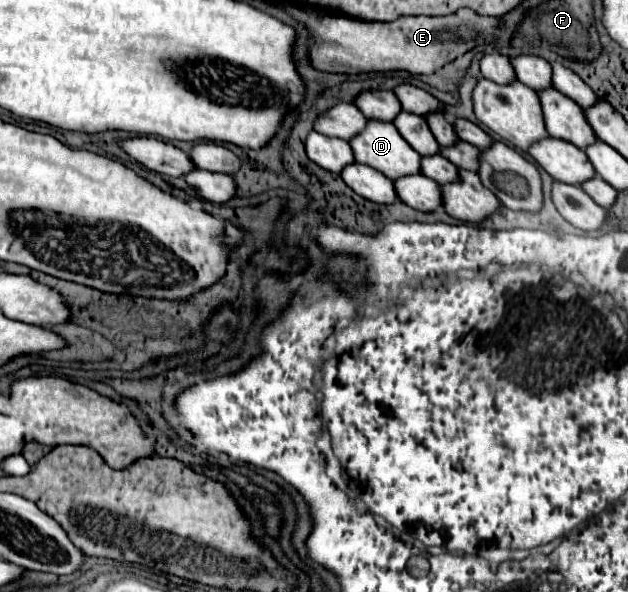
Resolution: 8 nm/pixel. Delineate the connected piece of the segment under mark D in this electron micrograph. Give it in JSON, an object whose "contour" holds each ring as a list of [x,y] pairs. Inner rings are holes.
{"contour":[[[368,119],[366,127],[358,135],[354,135],[348,143],[350,143],[350,147],[354,151],[354,159],[358,163],[378,169],[388,179],[420,173],[420,155],[414,149],[410,149],[410,145],[406,145],[406,141],[402,141],[402,135],[398,133],[398,129],[388,121]]]}

